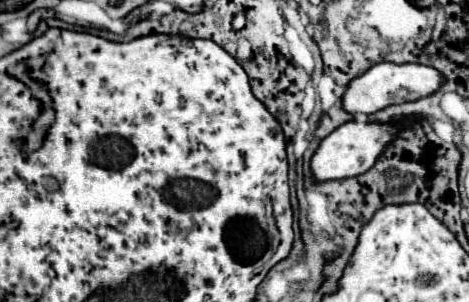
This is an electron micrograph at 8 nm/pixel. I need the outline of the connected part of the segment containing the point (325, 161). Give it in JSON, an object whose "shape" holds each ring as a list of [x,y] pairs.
{"shape":[[[348,121],[334,129],[324,141],[318,145],[316,153],[310,159],[310,171],[312,177],[318,183],[324,181],[334,181],[334,179],[346,179],[346,177],[356,177],[366,173],[376,159],[382,155],[384,145],[390,143],[396,133],[402,129],[402,125],[392,125],[392,123],[368,123],[368,121]]]}

